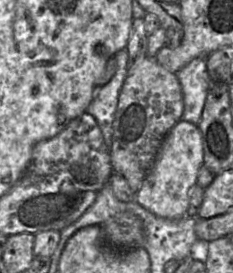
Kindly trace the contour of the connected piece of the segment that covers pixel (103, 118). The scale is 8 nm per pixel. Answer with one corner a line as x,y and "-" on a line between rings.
126,47
118,51
114,55
114,58
117,63
116,73
103,87
96,86
94,89
94,97
86,110
86,112
95,118
108,152
112,145
113,122
119,93
128,70
128,51

